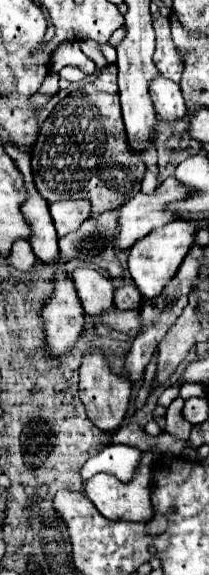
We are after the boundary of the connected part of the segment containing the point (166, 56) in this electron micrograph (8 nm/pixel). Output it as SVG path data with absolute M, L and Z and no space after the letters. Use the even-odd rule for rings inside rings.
M166 17L154 19L154 31L156 31L156 53L154 53L154 63L164 77L172 81L180 81L182 71L184 71L184 59L180 57L180 51L172 43L170 37L170 21Z

